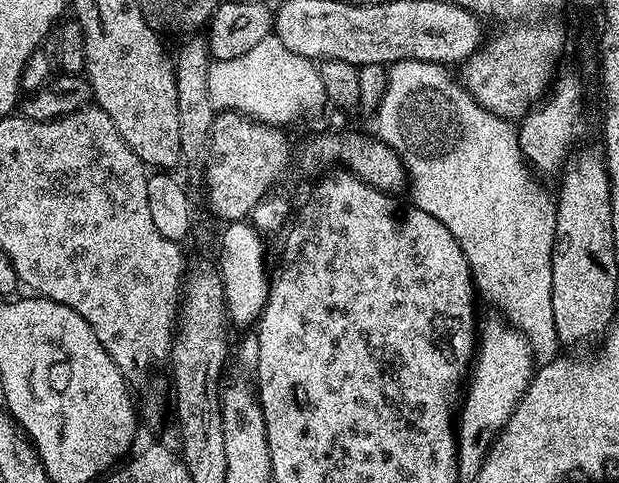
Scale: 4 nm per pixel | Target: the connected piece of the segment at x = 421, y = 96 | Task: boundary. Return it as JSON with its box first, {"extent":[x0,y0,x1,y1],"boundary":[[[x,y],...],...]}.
{"extent":[376,62,560,363],"boundary":[[[396,62],[389,67],[387,76],[386,91],[378,104],[376,117],[378,117],[377,137],[381,138],[382,143],[396,152],[396,156],[402,159],[402,166],[406,169],[408,179],[408,191],[410,190],[409,201],[417,206],[419,210],[428,212],[460,244],[464,256],[470,265],[470,274],[474,277],[474,284],[479,295],[482,294],[490,301],[495,302],[502,311],[501,317],[509,322],[515,330],[520,331],[528,340],[532,348],[535,359],[539,363],[550,362],[556,356],[554,349],[559,349],[560,343],[556,336],[556,328],[552,320],[552,264],[550,263],[550,253],[554,247],[554,206],[542,195],[540,187],[534,183],[535,175],[531,167],[527,165],[522,156],[522,150],[518,146],[518,131],[513,121],[500,118],[488,112],[462,85],[461,81],[456,80],[450,75],[451,71],[445,66],[438,65],[437,62]]]}

